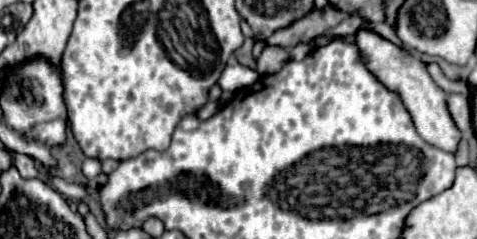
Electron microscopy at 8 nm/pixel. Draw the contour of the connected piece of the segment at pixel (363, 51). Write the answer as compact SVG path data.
M359 29L355 33L355 45L359 49L361 61L367 67L367 71L373 73L381 85L385 85L389 91L393 91L401 97L405 109L409 111L409 115L415 123L417 133L427 143L431 143L443 151L453 153L457 149L459 139L461 139L461 131L457 131L457 127L455 127L455 123L453 123L453 119L445 107L447 93L431 79L429 71L419 61L419 57L413 55L409 49L391 43L389 39L381 37L379 33L375 33L371 29Z

